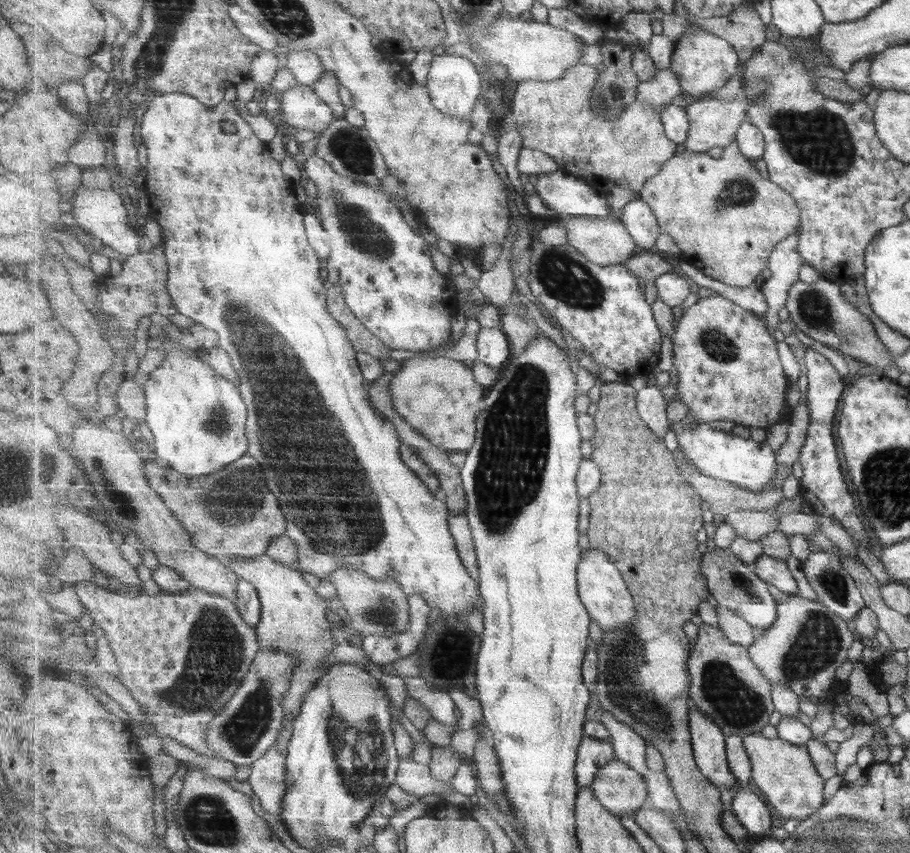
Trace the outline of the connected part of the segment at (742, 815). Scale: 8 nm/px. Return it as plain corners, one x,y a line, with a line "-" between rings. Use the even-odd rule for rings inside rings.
748,789
738,790
733,799
732,810
749,832
759,834
760,837
768,837
771,834
771,814
765,802
755,792

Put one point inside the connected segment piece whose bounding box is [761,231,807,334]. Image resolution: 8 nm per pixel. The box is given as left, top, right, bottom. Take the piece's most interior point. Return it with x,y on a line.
784,263

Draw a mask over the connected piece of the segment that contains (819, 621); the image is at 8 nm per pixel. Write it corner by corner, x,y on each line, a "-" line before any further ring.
799,595
786,596
778,603
778,619
748,648
753,663
761,669
771,685
787,684
799,696
811,690
813,700
829,694
835,668
845,660
845,652
853,642
841,617
820,601

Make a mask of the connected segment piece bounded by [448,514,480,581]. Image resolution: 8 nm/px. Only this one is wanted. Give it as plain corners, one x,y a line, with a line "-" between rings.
449,515
448,523
452,531
455,546
459,551
459,558
463,562
463,566
468,568
475,580
479,581
480,568
478,565
478,556
476,553
474,538
469,519
466,515

